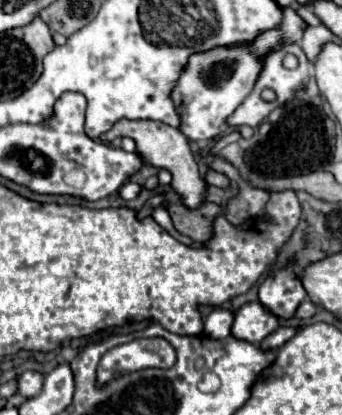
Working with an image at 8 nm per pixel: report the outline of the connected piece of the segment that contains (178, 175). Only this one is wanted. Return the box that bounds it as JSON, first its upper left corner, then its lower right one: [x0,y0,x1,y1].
[102,119,206,207]

